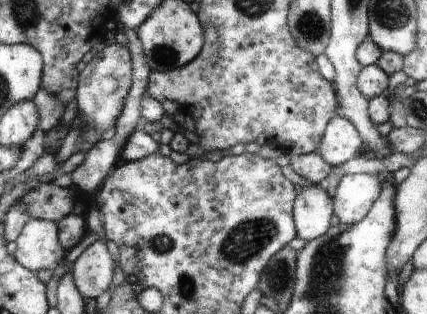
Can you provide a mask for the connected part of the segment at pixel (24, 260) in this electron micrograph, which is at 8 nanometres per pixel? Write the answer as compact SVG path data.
M32 218L16 244L17 260L36 273L66 263L68 251L63 246L58 222Z

